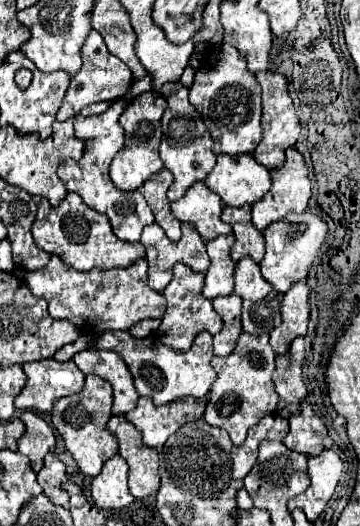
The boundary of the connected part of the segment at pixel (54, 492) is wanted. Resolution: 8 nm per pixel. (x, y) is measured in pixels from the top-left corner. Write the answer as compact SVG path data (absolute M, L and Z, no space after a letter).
M48 454L44 458L44 468L38 472L38 484L56 506L68 506L68 494L62 490L64 478L66 478L64 464L56 454Z

